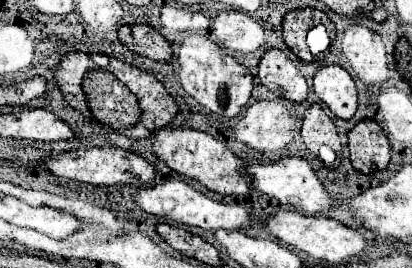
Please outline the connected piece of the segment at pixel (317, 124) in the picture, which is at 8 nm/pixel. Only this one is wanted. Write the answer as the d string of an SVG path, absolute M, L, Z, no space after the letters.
M318 103L310 105L306 115L304 115L302 139L304 139L304 145L308 147L308 151L314 155L318 155L320 145L330 145L340 153L340 139L338 139L336 125L322 111L322 107Z

